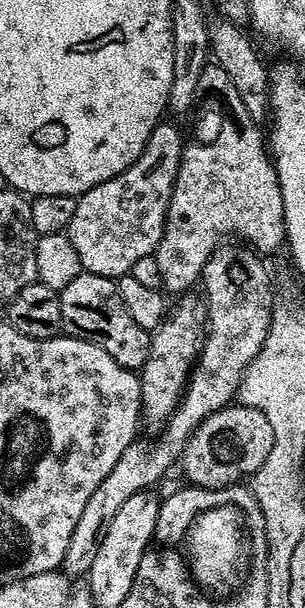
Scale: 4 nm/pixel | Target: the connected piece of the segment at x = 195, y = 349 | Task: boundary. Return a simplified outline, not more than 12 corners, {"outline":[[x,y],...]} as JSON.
{"outline":[[188,292],[151,337],[141,421],[163,427],[207,337],[207,303]]}

